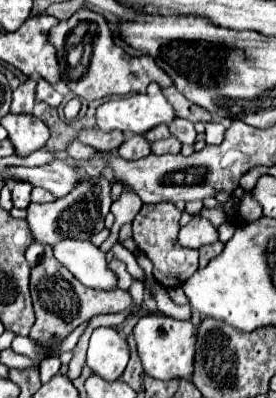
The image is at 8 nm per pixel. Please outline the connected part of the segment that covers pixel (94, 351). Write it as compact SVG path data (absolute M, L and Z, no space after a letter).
M97 327L91 335L87 351L87 365L91 367L91 371L103 377L105 381L115 381L125 371L127 361L127 339L111 327Z

